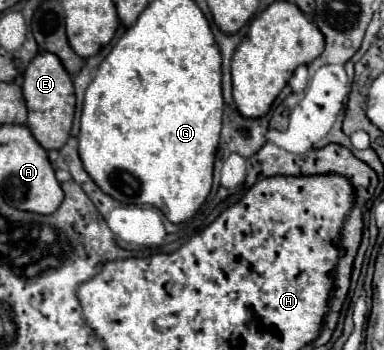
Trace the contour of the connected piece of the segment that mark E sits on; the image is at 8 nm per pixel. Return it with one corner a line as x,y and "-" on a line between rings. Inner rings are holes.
40,52
28,64
28,68
24,72
22,92
24,92
26,106
28,106
26,126
30,128
32,136
36,138
36,142
44,150
60,150
66,144
68,136
70,136
70,128
72,128
72,120
74,120
76,98
74,98
72,78
64,70
64,66
62,66
62,62
58,60
56,54

